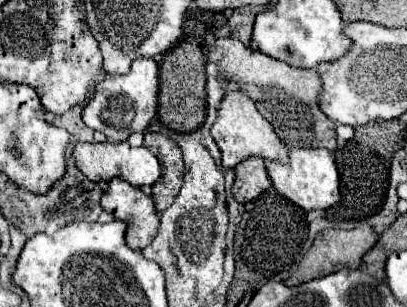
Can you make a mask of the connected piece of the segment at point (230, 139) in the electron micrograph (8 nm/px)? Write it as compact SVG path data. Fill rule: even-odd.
M230 91L222 99L218 117L212 125L212 137L222 151L222 165L226 169L234 169L246 157L262 157L262 159L270 159L278 163L288 161L288 149L276 137L272 125L258 113L258 109L254 107L254 101L242 91Z

